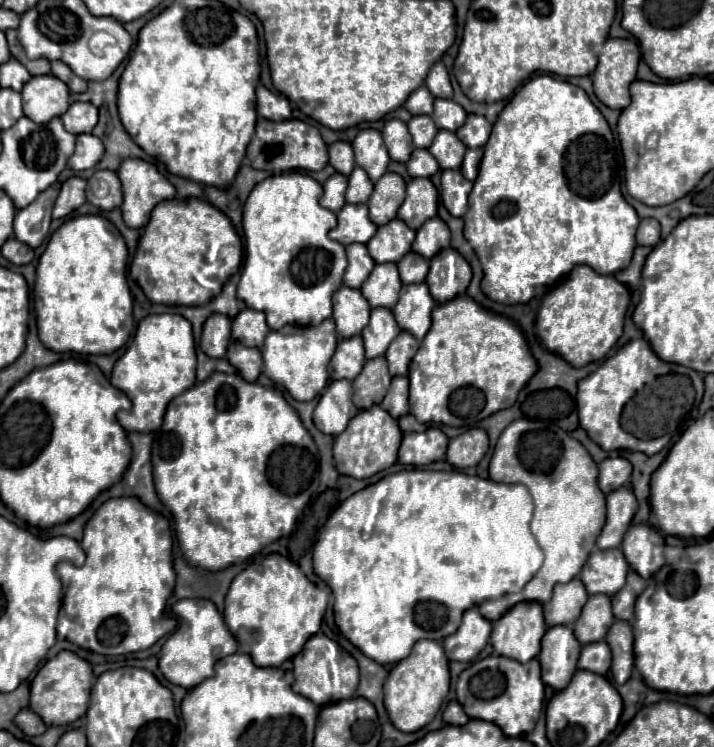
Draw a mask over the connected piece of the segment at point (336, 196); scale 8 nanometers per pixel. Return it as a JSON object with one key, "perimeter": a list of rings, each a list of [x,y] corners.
{"perimeter":[[[341,173],[331,175],[325,183],[323,183],[323,197],[319,199],[319,203],[325,209],[331,209],[333,213],[339,213],[339,209],[345,205],[345,189],[347,189],[347,177]]]}

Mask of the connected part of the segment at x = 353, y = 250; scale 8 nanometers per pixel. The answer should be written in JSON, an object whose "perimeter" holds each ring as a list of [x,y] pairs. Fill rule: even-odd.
{"perimeter":[[[347,245],[347,261],[349,261],[349,265],[345,269],[343,283],[347,287],[359,289],[363,285],[363,281],[369,277],[371,269],[375,267],[375,261],[367,253],[365,245]]]}

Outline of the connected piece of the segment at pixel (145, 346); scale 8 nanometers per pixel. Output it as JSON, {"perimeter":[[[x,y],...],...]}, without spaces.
{"perimeter":[[[177,313],[147,315],[139,323],[131,345],[113,367],[111,383],[123,393],[127,393],[133,403],[129,411],[121,411],[117,415],[117,421],[123,425],[125,431],[157,431],[163,423],[163,415],[169,401],[195,385],[195,369],[197,357],[191,323]]]}

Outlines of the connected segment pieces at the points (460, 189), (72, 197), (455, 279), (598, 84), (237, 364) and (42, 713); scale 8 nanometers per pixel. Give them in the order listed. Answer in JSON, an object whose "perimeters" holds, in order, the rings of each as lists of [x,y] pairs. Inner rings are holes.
{"perimeters":[[[[447,169],[441,175],[441,199],[453,217],[463,217],[467,211],[467,197],[473,183],[467,181],[459,169]]],[[[69,177],[61,185],[57,203],[53,207],[53,217],[55,219],[69,215],[71,211],[75,211],[77,207],[81,207],[85,203],[85,185],[87,185],[87,181],[81,179],[81,177]]],[[[447,247],[431,259],[427,285],[435,301],[449,301],[459,293],[465,293],[469,281],[471,281],[471,265],[457,249]]],[[[607,39],[599,51],[599,63],[593,79],[595,95],[611,109],[623,109],[631,103],[629,85],[637,75],[639,47],[631,39]]],[[[233,341],[229,345],[227,359],[239,371],[239,375],[245,381],[255,381],[259,377],[259,373],[261,373],[261,367],[263,367],[261,351],[255,349],[255,347],[245,347],[239,341]]],[[[61,651],[49,659],[31,683],[31,711],[35,711],[47,725],[69,725],[85,715],[89,707],[93,671],[91,665],[73,651]]]]}

